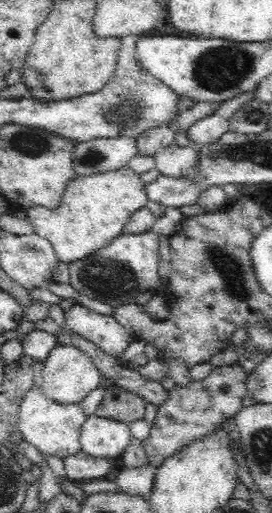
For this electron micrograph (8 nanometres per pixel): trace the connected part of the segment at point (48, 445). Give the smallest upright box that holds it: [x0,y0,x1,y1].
[18,387,88,461]

